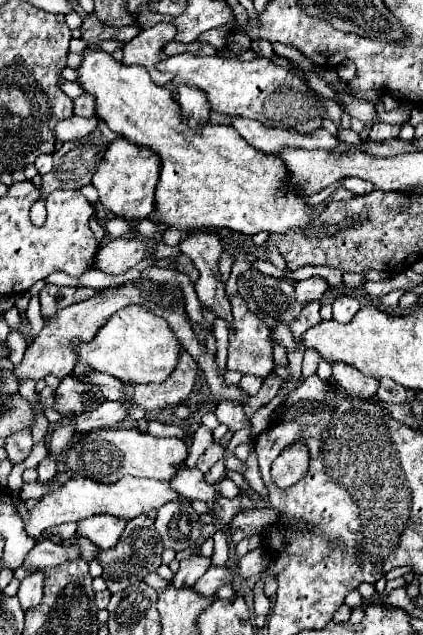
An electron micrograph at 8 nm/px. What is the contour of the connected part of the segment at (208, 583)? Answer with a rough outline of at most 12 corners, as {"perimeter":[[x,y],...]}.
{"perimeter":[[207,569],[191,587],[207,597],[215,595],[217,587],[233,581],[233,569]]}

